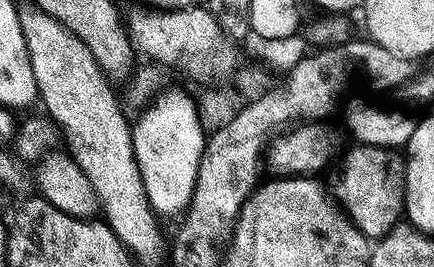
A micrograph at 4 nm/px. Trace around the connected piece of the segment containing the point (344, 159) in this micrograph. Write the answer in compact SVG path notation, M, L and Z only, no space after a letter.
M367 143L353 146L346 152L343 150L329 168L328 190L343 213L354 222L356 229L360 229L367 239L377 241L393 231L403 218L406 206L406 164L403 156L389 147L373 147Z

